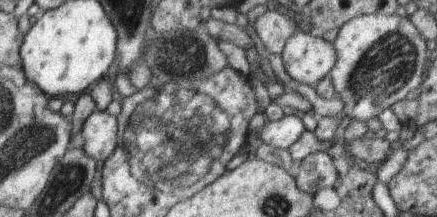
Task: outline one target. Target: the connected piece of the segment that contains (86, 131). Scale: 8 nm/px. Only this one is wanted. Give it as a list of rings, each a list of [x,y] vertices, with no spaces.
[[[97,109],[82,127],[83,151],[94,161],[106,162],[118,147],[117,117]]]

